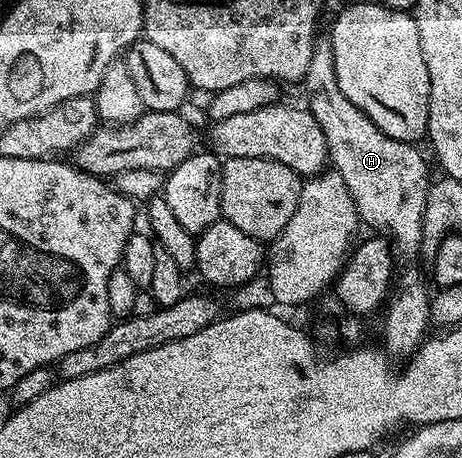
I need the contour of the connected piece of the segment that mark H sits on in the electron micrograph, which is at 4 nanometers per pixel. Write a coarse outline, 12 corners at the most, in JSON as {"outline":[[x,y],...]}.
{"outline":[[330,37],[302,85],[359,221],[419,254],[427,162],[341,92]]}

